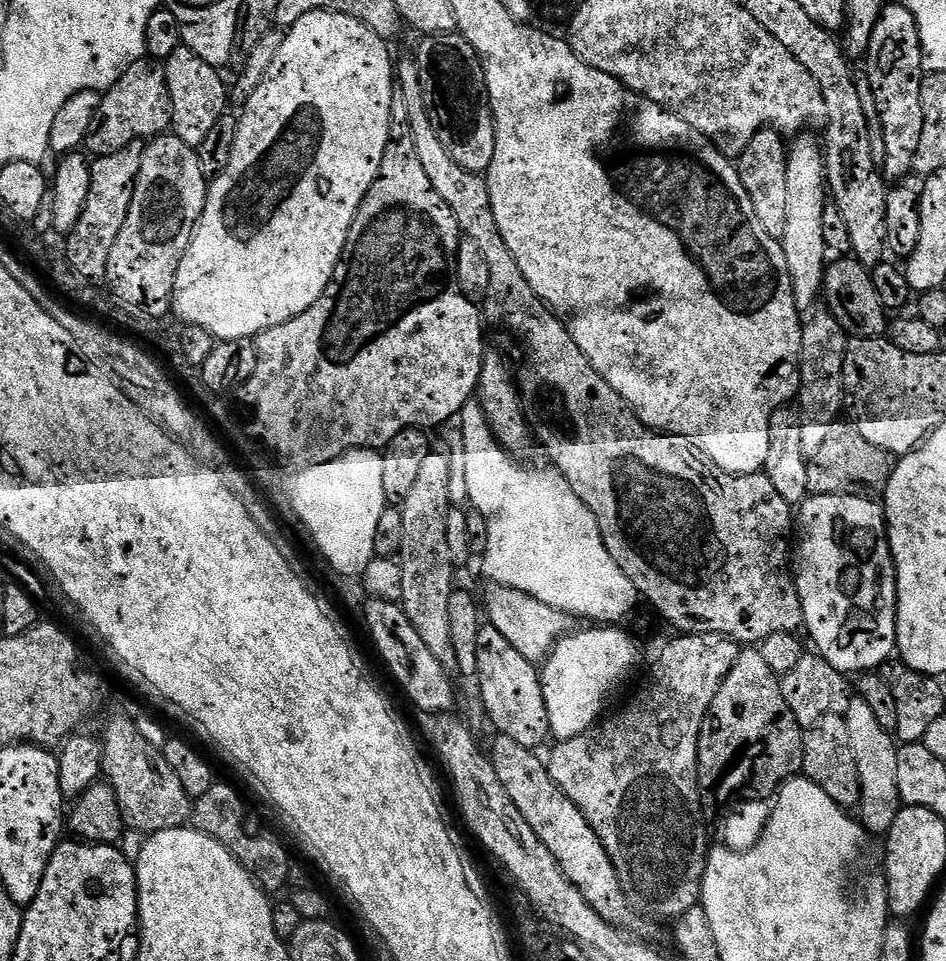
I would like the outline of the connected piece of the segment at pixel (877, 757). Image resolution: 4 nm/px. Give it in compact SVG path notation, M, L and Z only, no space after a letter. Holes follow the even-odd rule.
M852 698L846 704L846 719L850 730L850 746L854 750L854 758L858 766L860 779L860 803L858 820L869 833L886 834L892 829L894 818L901 810L902 801L898 790L898 751L897 741L893 733L874 718L870 706L859 698ZM872 831L872 832L871 832Z

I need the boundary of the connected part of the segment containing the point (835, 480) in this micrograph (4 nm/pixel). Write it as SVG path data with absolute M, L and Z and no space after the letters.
M836 422L827 429L820 440L820 445L813 450L808 461L808 490L818 496L862 496L883 493L890 482L894 457L892 453L866 442L858 434L855 423Z

